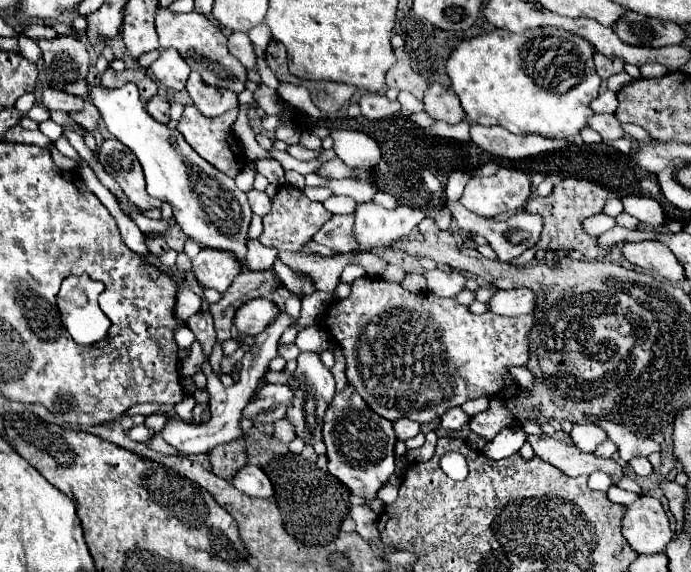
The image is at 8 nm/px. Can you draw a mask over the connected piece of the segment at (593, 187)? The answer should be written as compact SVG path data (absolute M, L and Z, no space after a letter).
M567 177L563 179L551 195L547 197L533 197L525 211L529 213L539 213L543 217L543 231L541 231L541 239L533 249L527 249L527 253L523 253L519 259L515 259L515 265L525 265L535 257L537 249L547 249L547 251L559 251L559 249L567 249L567 251L581 251L587 259L597 259L601 255L607 253L607 249L601 249L597 245L595 237L585 235L581 221L593 213L601 213L605 207L605 201L609 199L609 193L605 189L601 189L597 183L585 181L585 179L575 179L575 177Z

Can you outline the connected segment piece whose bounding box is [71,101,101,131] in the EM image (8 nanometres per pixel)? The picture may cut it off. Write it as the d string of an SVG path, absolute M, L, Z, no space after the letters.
M87 101L87 103L85 103L85 109L83 109L83 111L79 111L79 113L73 113L71 117L73 117L73 121L75 121L75 123L83 125L87 131L93 131L101 115L99 115L97 107L95 107L93 103L89 103L89 101Z

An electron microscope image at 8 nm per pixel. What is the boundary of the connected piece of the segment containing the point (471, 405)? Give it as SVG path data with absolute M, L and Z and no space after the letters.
M477 397L477 399L471 399L471 401L467 401L467 403L463 403L461 407L465 409L465 413L467 413L469 417L473 417L473 415L477 415L477 413L481 413L483 409L487 409L487 405L489 405L489 401L487 401L487 397Z

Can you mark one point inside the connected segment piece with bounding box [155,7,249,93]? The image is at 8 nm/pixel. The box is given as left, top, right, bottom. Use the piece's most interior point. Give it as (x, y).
(204, 48)

